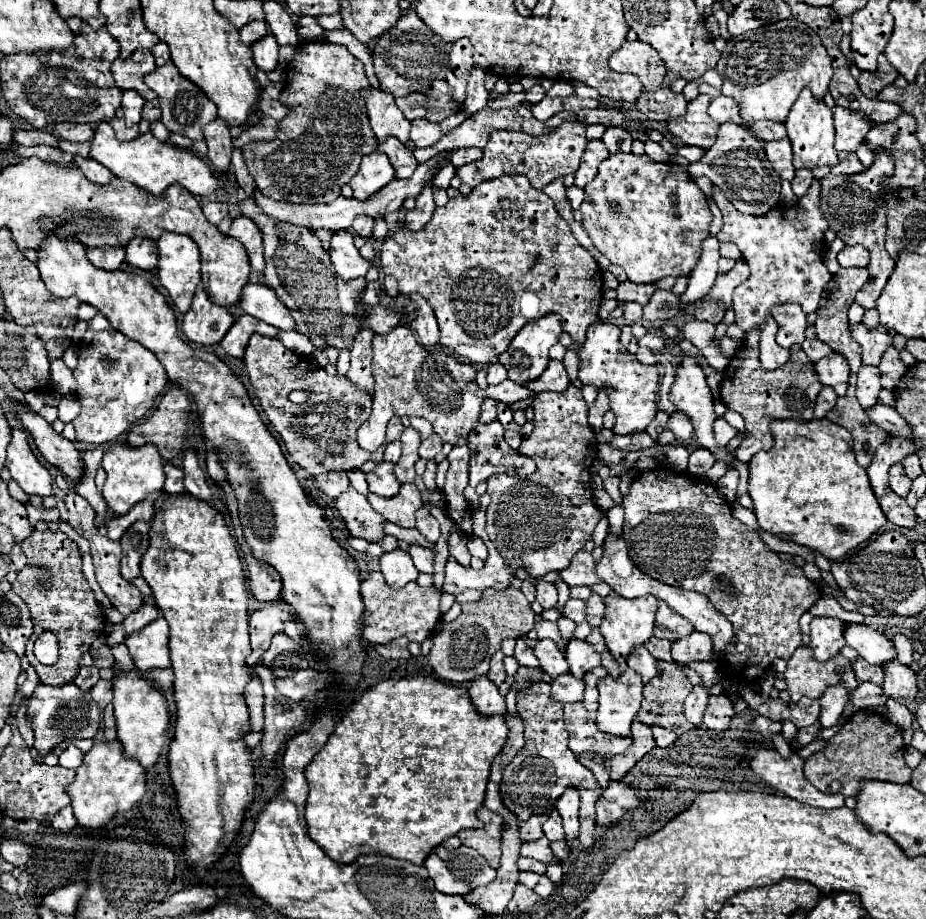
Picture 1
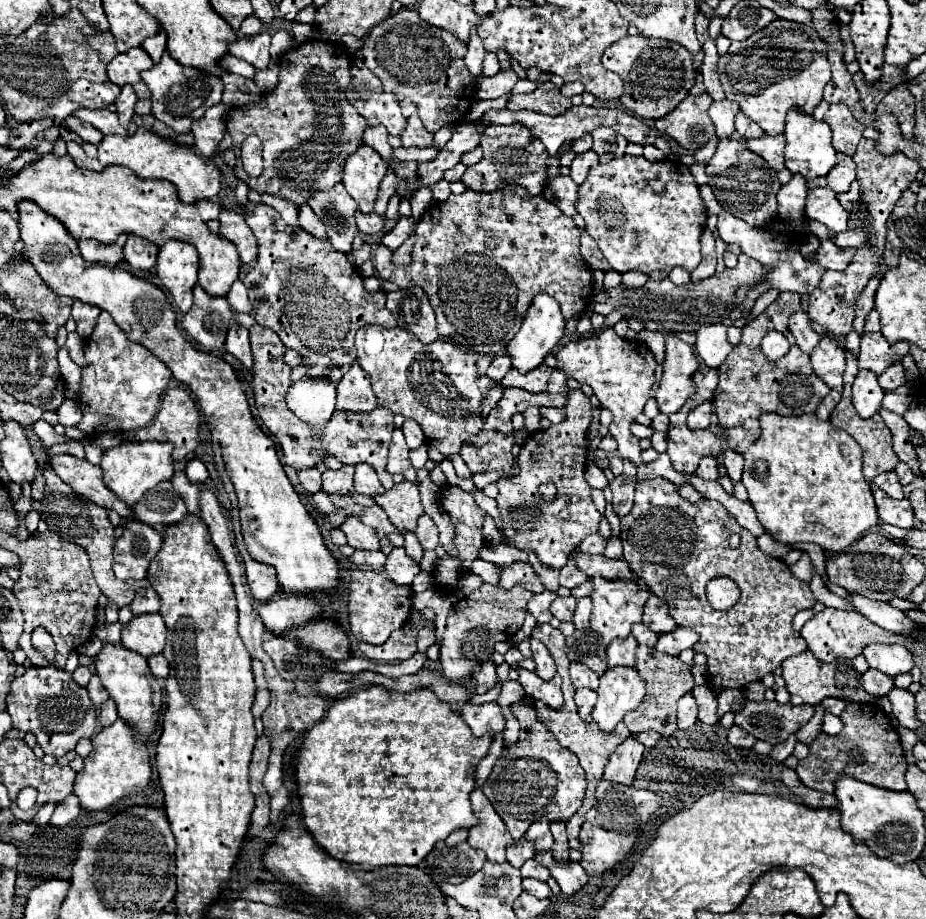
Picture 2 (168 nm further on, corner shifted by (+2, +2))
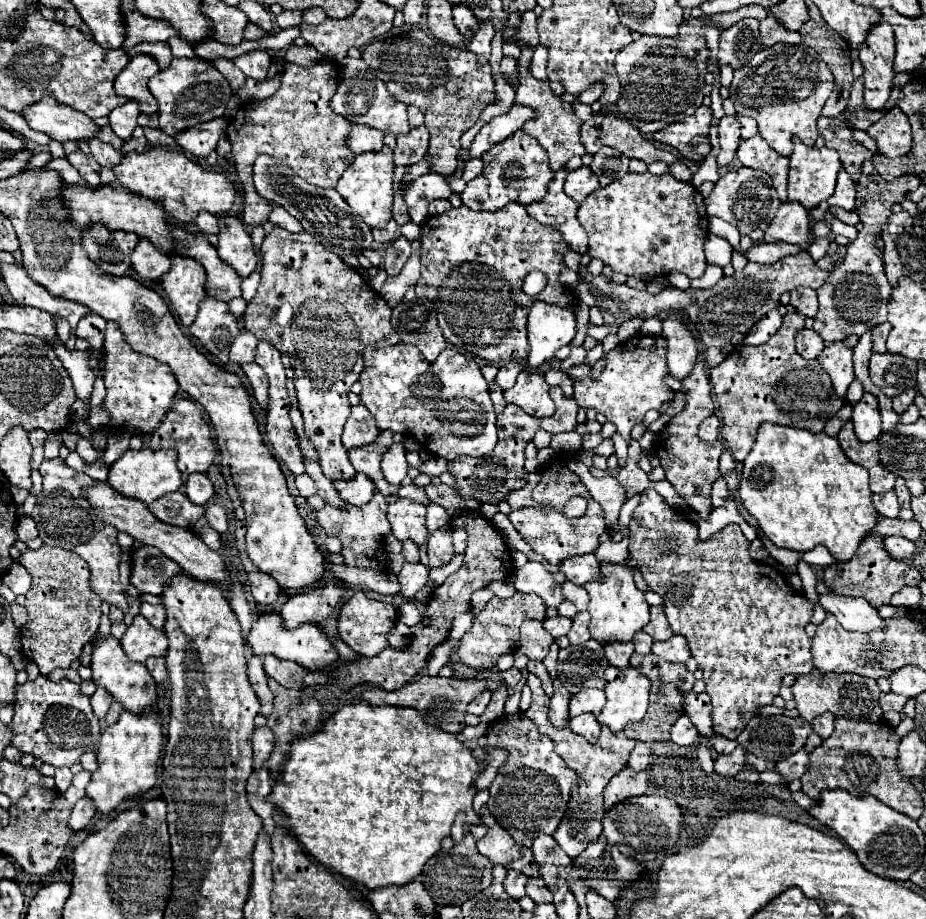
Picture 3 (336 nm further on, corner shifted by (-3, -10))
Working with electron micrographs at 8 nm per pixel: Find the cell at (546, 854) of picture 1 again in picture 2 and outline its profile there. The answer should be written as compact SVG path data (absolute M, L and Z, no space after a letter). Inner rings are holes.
M543 853L543 855L535 855L535 861L547 865L547 869L551 871L551 875L555 877L555 881L559 883L561 891L565 895L573 895L577 893L581 887L587 885L589 875L583 871L583 867L579 863L571 863L571 865L559 865L551 859L551 853Z

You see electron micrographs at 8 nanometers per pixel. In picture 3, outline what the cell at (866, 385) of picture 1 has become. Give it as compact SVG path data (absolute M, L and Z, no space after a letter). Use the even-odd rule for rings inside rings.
M864 393L864 397L854 405L852 413L854 431L860 441L874 441L882 433L880 427L880 407L878 399L872 393Z

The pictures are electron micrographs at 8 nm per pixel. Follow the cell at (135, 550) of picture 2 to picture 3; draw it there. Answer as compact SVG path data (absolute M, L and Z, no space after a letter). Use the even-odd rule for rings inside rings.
M136 547L132 551L132 575L130 583L140 591L140 593L152 593L160 595L164 583L170 581L170 577L182 573L180 565L166 555L162 555L160 549L156 547Z

